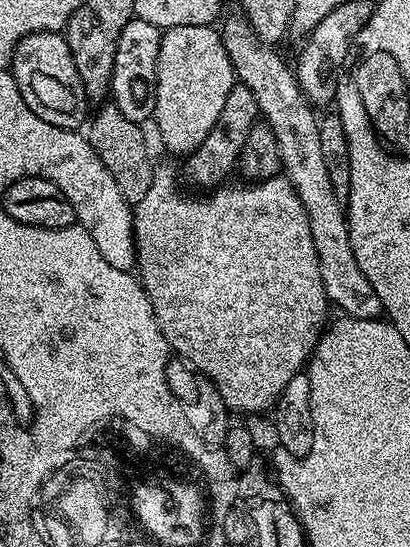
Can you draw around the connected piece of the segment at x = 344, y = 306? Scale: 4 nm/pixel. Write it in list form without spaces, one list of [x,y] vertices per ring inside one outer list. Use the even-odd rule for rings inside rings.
[[[229,19],[225,24],[220,24],[219,30],[233,63],[234,76],[243,86],[251,89],[251,93],[255,93],[260,118],[275,133],[284,178],[288,179],[305,207],[311,225],[311,241],[315,241],[315,253],[319,257],[319,273],[323,277],[330,304],[351,319],[378,318],[383,311],[381,299],[355,261],[346,208],[335,197],[335,189],[331,189],[331,180],[327,178],[327,165],[323,162],[323,152],[319,146],[318,112],[313,112],[316,110],[301,92],[290,64],[288,67],[273,52],[276,50],[272,46],[254,36],[248,19]]]

